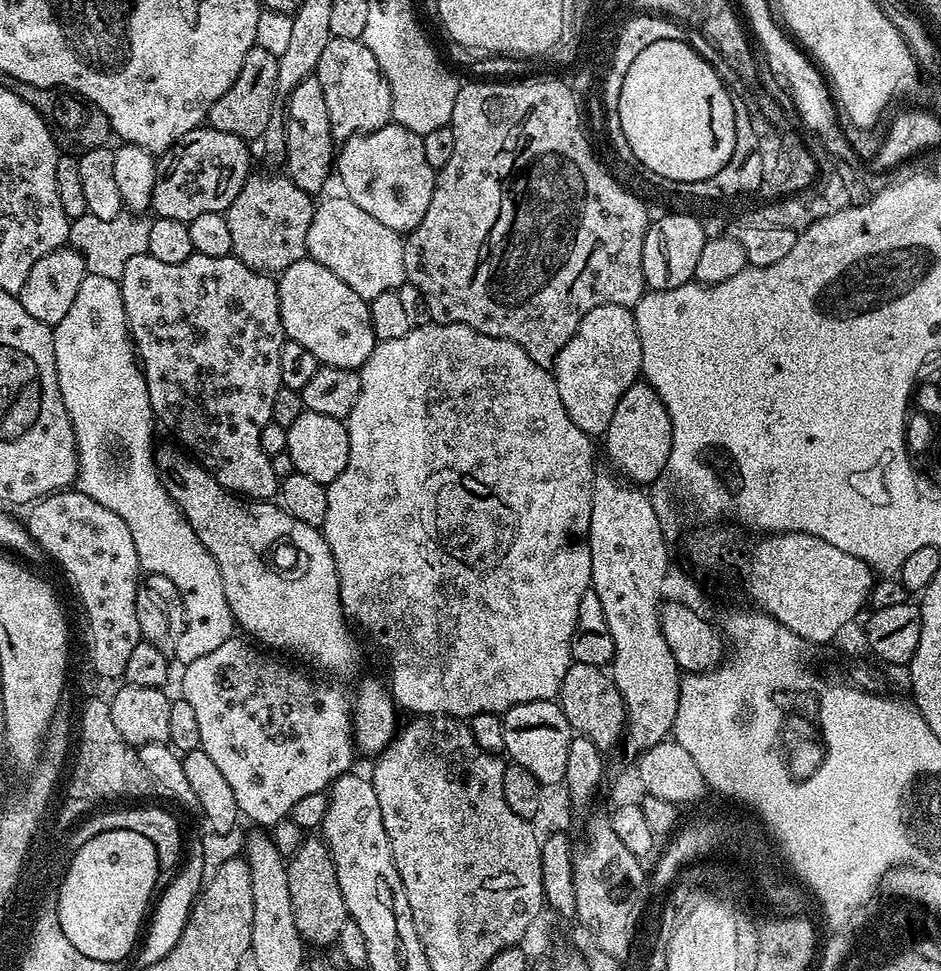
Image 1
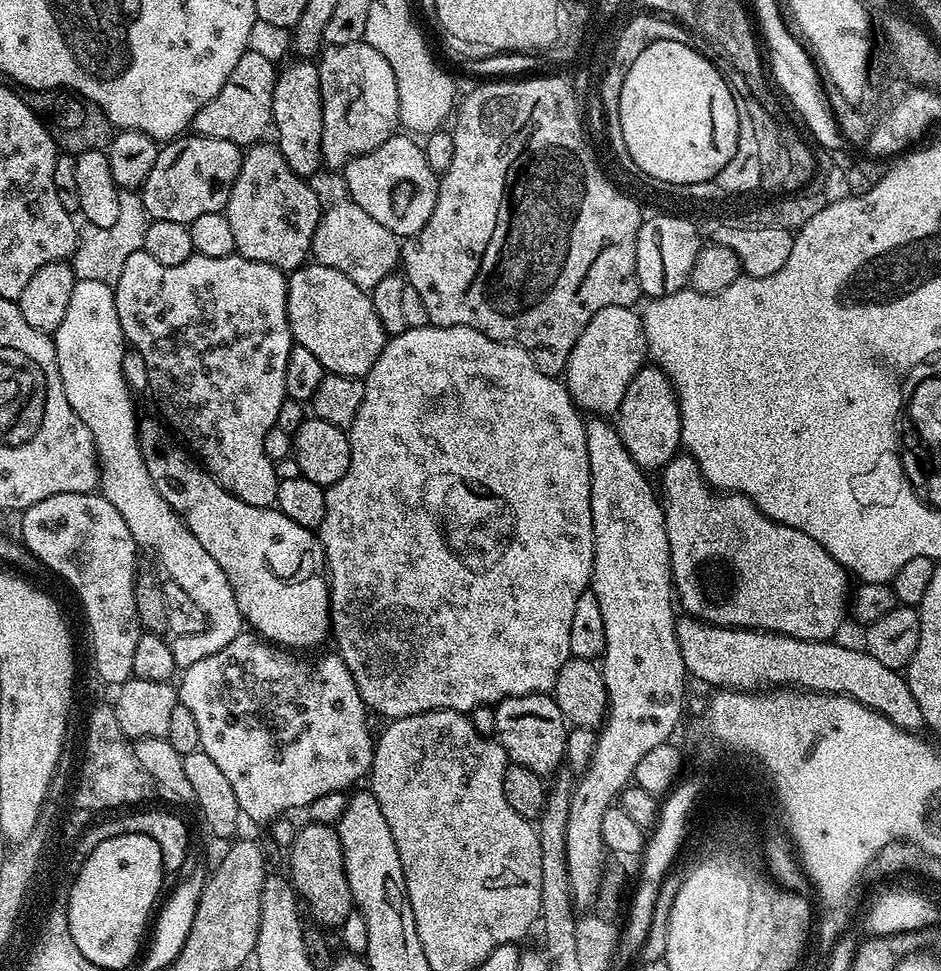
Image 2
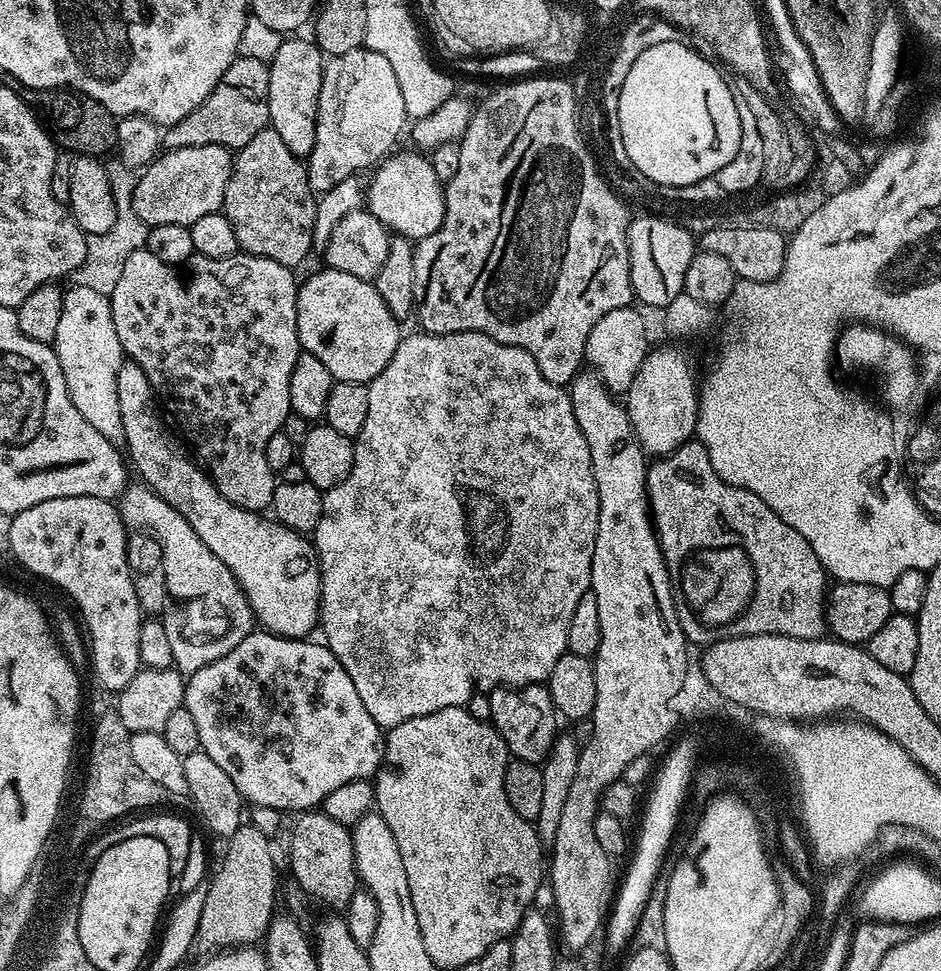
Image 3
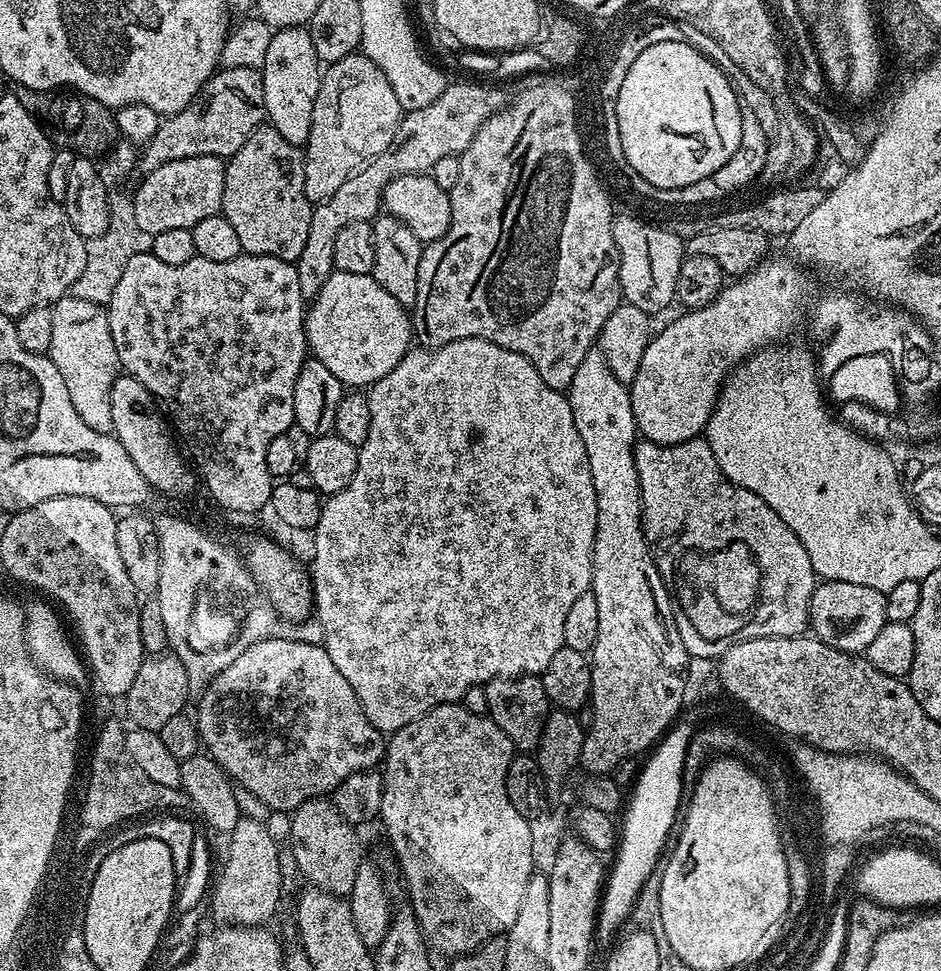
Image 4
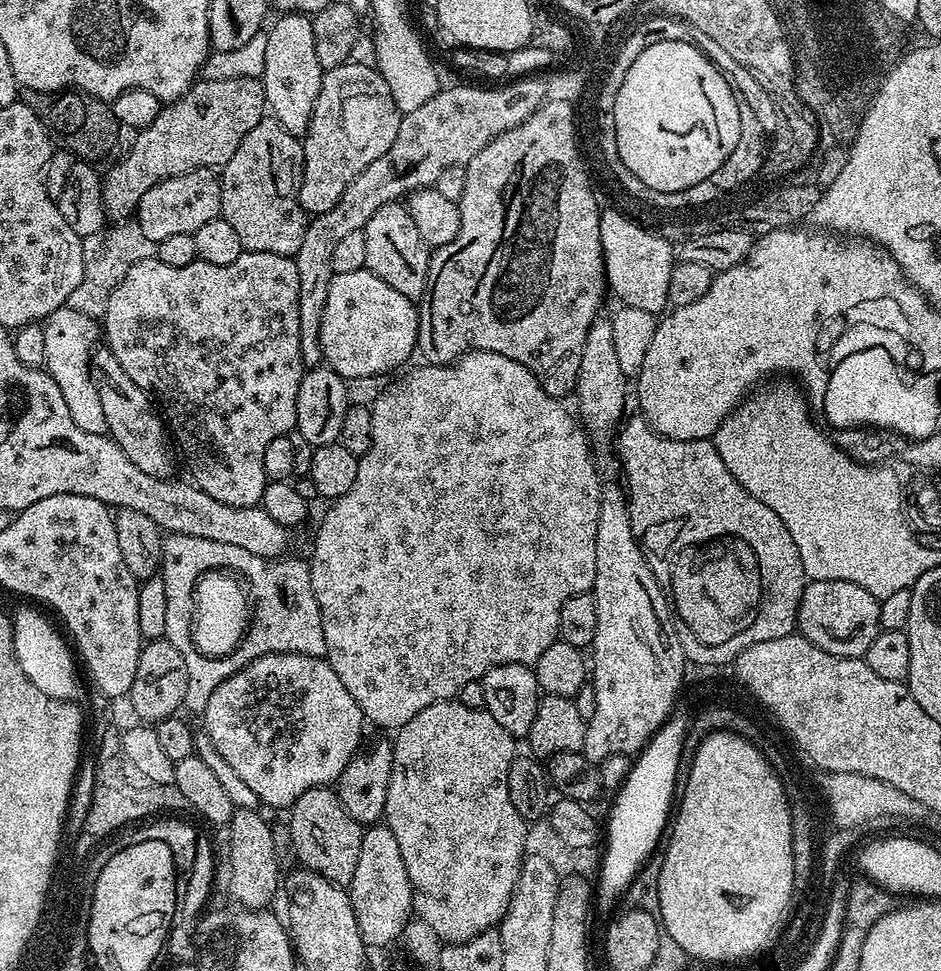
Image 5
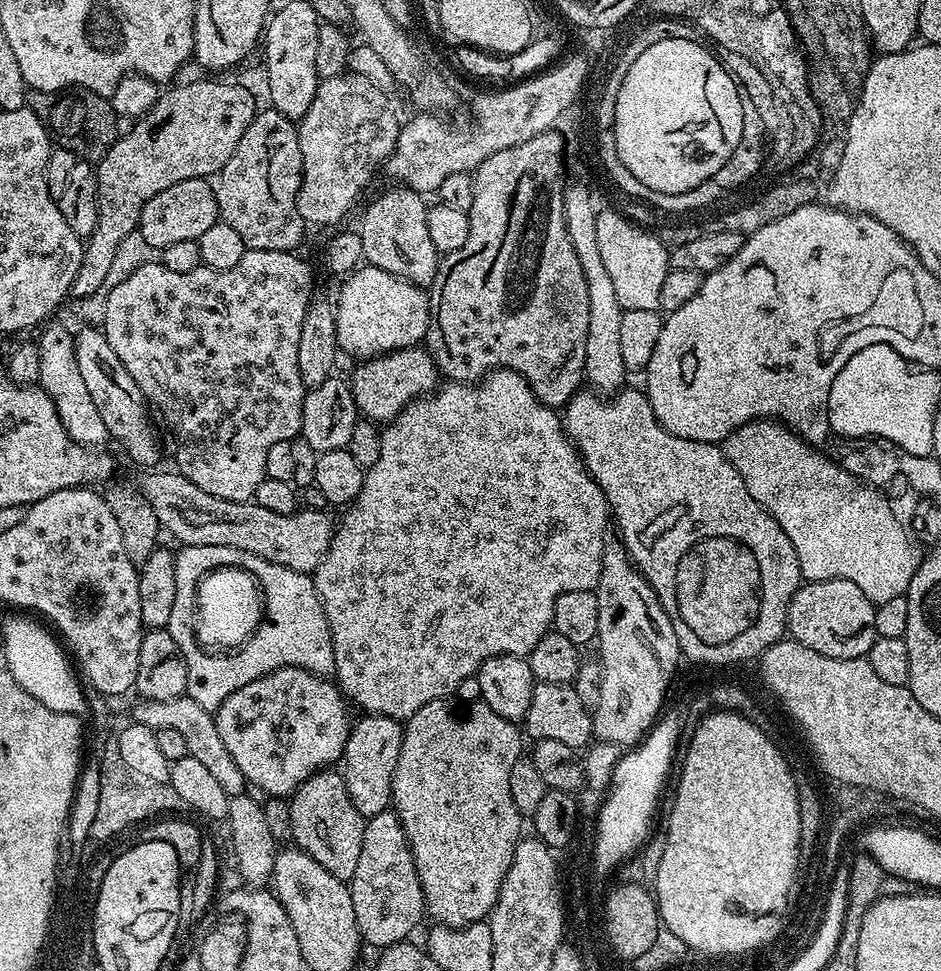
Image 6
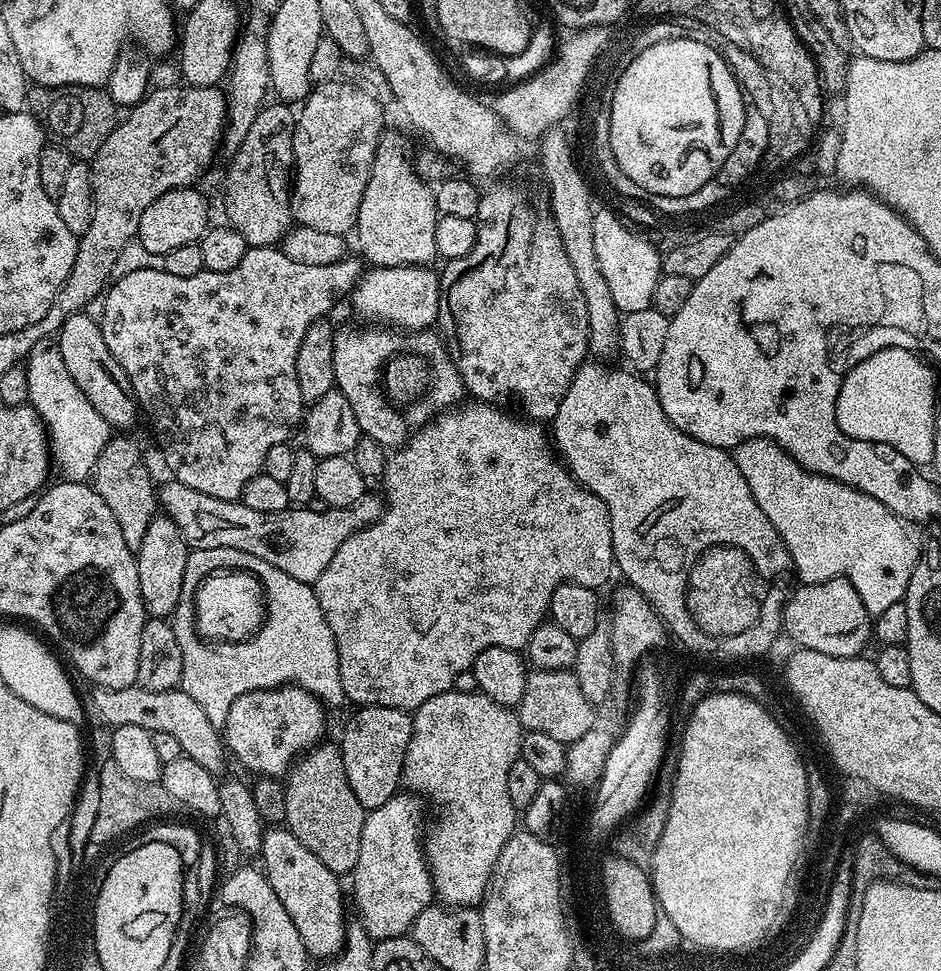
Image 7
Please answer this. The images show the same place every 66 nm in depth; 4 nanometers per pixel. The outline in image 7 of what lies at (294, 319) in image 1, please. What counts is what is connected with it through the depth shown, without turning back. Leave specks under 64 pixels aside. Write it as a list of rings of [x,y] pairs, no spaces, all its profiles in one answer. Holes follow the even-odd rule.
[[[428,266],[414,268],[377,268],[369,267],[361,275],[356,287],[350,293],[352,308],[360,316],[365,316],[365,321],[379,322],[384,326],[391,326],[396,330],[407,330],[412,334],[419,334],[431,329],[437,323],[440,314],[440,278],[439,275]]]

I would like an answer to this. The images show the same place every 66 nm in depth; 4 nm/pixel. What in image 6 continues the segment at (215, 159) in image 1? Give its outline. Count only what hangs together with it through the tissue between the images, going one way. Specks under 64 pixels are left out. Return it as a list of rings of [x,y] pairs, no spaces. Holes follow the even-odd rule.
[[[186,178],[186,182],[177,182],[175,186],[154,194],[154,198],[142,206],[138,231],[142,238],[146,238],[146,242],[150,242],[150,246],[162,249],[173,242],[199,240],[219,220],[215,187],[205,178]]]

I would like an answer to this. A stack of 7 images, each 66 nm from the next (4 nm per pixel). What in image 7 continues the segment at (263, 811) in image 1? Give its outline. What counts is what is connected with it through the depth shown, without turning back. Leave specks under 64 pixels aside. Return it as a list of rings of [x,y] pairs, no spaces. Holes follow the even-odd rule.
[[[283,684],[281,688],[263,688],[234,700],[222,729],[227,751],[236,755],[244,768],[256,776],[283,777],[310,748],[321,743],[325,705],[313,692]]]

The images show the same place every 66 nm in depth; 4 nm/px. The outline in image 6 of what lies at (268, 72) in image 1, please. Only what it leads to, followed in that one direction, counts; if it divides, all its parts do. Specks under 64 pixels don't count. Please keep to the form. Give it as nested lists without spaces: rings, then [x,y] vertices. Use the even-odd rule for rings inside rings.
[[[205,78],[188,86],[175,85],[169,92],[161,91],[156,104],[144,116],[135,121],[136,124],[128,133],[117,135],[110,150],[95,165],[98,178],[98,222],[94,230],[87,236],[84,245],[82,266],[78,266],[78,274],[74,274],[71,295],[92,296],[104,288],[106,273],[114,262],[114,254],[118,246],[131,232],[137,231],[142,218],[142,206],[154,198],[162,190],[175,186],[177,182],[186,182],[186,178],[212,178],[230,162],[230,154],[238,150],[238,141],[246,134],[246,126],[258,111],[256,100],[248,88],[240,84],[223,84],[220,78]]]

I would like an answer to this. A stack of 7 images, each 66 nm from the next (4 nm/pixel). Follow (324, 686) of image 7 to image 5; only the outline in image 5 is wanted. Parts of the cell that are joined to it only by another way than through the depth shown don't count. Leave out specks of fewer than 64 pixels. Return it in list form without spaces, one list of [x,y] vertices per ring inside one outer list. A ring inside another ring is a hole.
[[[175,533],[164,541],[164,559],[162,568],[167,573],[166,586],[166,630],[165,637],[186,658],[188,671],[188,689],[184,699],[187,711],[203,713],[206,702],[210,702],[210,694],[226,678],[230,678],[238,670],[242,670],[250,662],[271,652],[289,652],[290,654],[306,654],[323,657],[327,653],[326,638],[322,634],[322,614],[318,606],[318,598],[314,598],[314,590],[310,582],[310,570],[305,561],[280,558],[265,560],[262,556],[250,554],[250,550],[242,550],[242,546],[226,546],[226,542],[210,542],[210,538],[194,538],[186,534]],[[216,564],[228,564],[246,570],[253,579],[254,586],[260,591],[258,600],[258,617],[256,628],[252,630],[248,642],[232,656],[232,660],[200,660],[192,648],[188,648],[188,620],[185,613],[190,602],[192,582],[195,576],[206,568]]]

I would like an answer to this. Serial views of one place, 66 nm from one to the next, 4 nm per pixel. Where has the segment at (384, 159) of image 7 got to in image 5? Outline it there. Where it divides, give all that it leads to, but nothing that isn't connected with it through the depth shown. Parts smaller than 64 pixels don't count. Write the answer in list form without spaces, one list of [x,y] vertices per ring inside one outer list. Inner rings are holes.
[[[393,202],[374,210],[374,214],[366,222],[362,230],[366,238],[366,262],[364,267],[373,272],[382,282],[394,286],[398,294],[419,302],[428,289],[428,243],[418,234],[418,226],[414,226],[414,218],[403,203]]]

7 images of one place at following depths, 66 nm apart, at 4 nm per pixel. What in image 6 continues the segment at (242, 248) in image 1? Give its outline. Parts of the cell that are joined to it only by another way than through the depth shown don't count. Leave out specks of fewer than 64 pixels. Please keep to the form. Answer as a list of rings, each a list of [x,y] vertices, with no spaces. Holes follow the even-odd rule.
[[[274,107],[257,111],[256,117],[246,126],[246,134],[238,141],[238,150],[230,154],[230,162],[222,166],[214,180],[216,201],[220,211],[220,220],[230,225],[242,237],[245,249],[278,250],[291,252],[299,249],[304,240],[306,225],[302,214],[298,214],[296,195],[302,182],[302,146],[300,145],[300,129],[297,121],[291,120]]]

